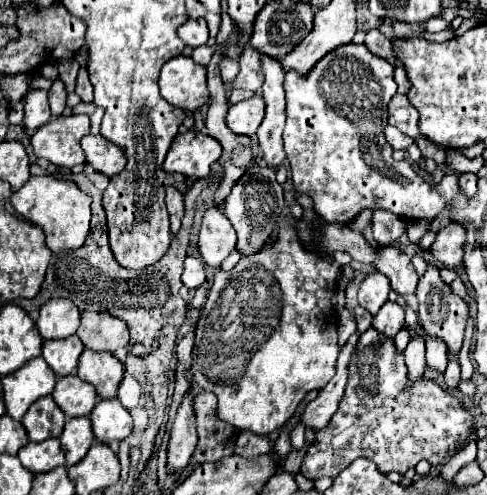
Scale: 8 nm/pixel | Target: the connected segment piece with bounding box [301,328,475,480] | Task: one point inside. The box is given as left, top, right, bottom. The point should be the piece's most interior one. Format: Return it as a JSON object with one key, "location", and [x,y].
{"location":[381,417]}

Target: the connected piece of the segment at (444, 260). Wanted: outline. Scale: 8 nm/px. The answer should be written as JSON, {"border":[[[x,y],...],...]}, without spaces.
{"border":[[[447,224],[445,228],[437,232],[437,240],[433,242],[431,250],[441,264],[453,268],[461,264],[463,260],[463,240],[465,238],[467,234],[463,232],[461,224]]]}

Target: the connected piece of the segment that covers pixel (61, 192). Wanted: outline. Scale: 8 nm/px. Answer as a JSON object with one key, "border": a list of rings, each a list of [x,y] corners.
{"border":[[[33,176],[29,182],[13,192],[11,196],[13,208],[29,222],[43,228],[47,236],[47,246],[53,252],[71,250],[83,246],[87,234],[89,234],[89,222],[91,222],[91,198],[77,188],[71,180],[57,180],[53,176]]]}

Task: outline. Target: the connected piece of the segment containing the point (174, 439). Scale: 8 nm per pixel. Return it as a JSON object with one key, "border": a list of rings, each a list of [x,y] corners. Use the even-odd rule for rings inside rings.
{"border":[[[189,390],[179,406],[177,418],[173,422],[171,430],[171,440],[169,440],[169,458],[167,466],[169,472],[181,472],[187,464],[189,458],[197,446],[197,428],[195,428],[195,412],[193,412],[193,398],[195,392]]]}

